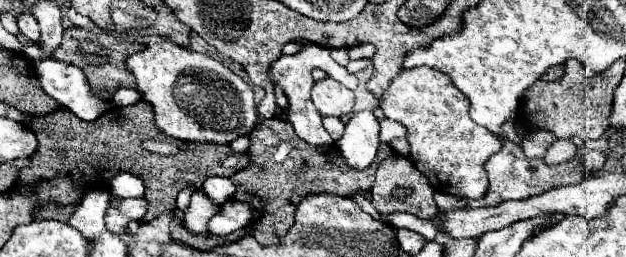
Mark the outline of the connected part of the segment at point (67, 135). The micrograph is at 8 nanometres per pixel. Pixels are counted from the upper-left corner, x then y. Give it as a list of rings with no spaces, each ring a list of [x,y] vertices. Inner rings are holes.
[[[143,99],[129,107],[111,107],[99,119],[87,123],[81,121],[69,109],[59,109],[45,117],[33,117],[29,123],[37,137],[37,151],[29,157],[31,165],[19,171],[21,191],[31,191],[33,183],[53,177],[69,175],[71,171],[81,171],[81,191],[91,189],[107,191],[111,179],[117,173],[133,173],[141,177],[147,185],[145,199],[149,209],[143,217],[145,223],[151,219],[171,213],[175,209],[175,197],[187,185],[197,185],[201,189],[203,181],[211,175],[231,177],[245,169],[251,159],[247,153],[233,153],[229,145],[219,143],[181,143],[179,139],[169,139],[153,123],[153,109]]]

